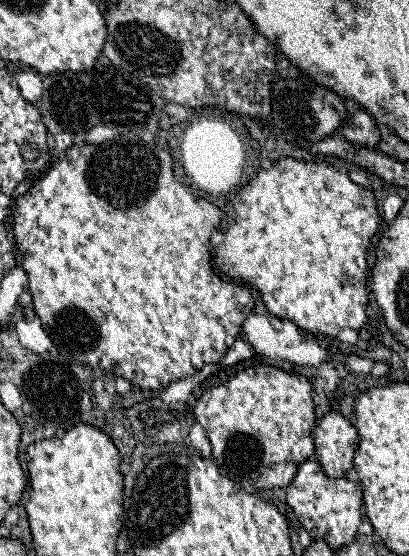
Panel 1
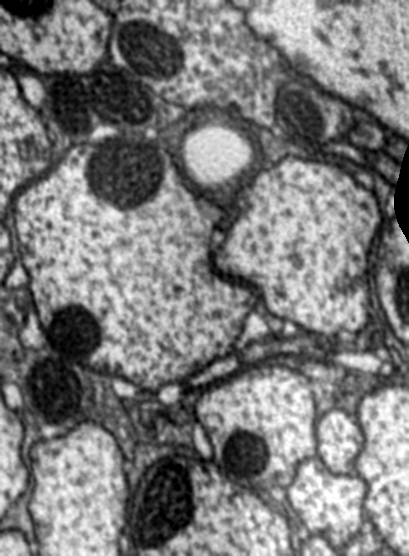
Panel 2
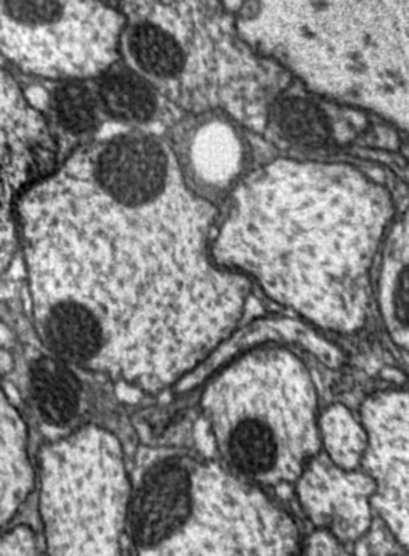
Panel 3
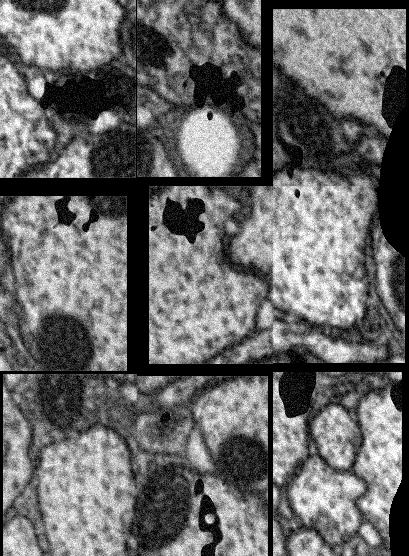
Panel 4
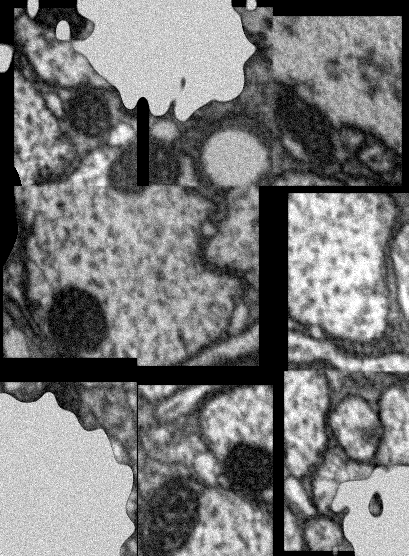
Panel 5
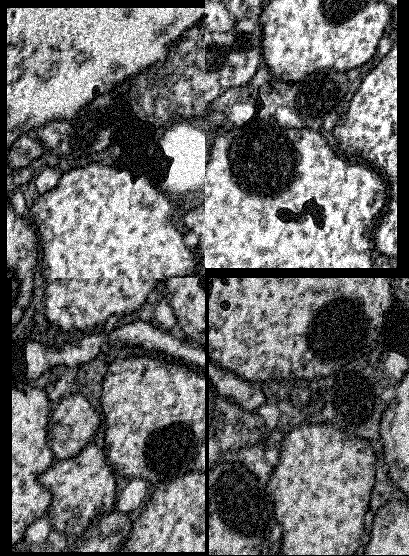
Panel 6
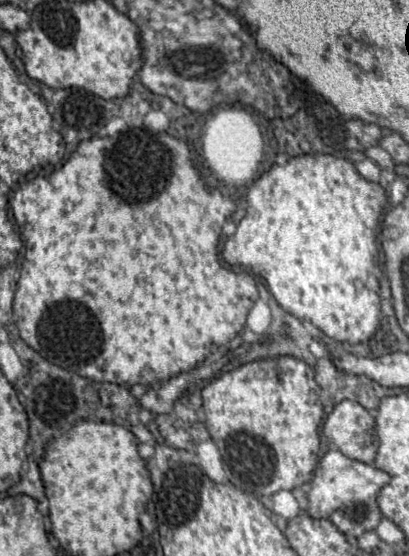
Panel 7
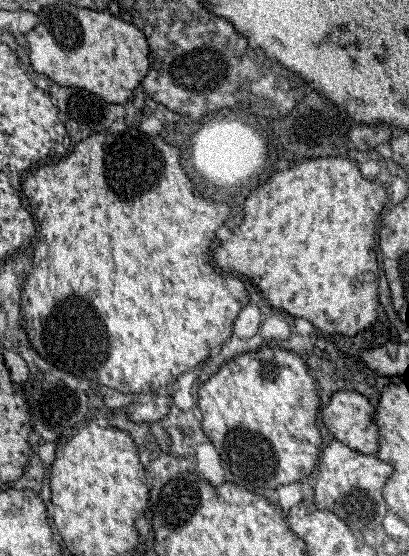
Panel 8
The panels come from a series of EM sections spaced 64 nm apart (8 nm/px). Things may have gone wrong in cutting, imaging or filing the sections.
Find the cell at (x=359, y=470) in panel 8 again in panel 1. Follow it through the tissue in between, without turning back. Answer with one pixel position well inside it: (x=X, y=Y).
(x=330, y=509)

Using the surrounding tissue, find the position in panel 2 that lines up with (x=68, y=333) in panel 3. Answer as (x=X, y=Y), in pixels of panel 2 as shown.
(x=70, y=336)

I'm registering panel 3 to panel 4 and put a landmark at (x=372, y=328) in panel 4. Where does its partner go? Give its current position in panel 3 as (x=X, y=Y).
(x=371, y=340)

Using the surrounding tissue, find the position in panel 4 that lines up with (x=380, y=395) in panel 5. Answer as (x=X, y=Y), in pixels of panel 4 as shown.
(x=362, y=401)

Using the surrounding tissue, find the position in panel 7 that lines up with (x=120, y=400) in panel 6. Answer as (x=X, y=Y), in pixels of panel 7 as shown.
(x=300, y=409)

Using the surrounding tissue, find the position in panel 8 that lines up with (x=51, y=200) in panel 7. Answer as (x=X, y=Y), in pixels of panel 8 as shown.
(x=59, y=189)

